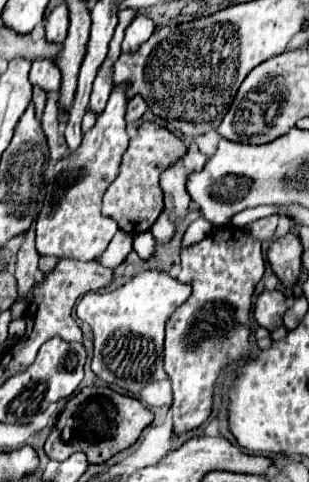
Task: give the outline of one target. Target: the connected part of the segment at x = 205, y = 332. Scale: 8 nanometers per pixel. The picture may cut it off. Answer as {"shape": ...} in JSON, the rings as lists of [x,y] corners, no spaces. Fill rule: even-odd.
{"shape":[[[238,227],[214,229],[200,243],[182,249],[182,267],[176,279],[180,283],[188,283],[192,287],[192,295],[170,315],[164,339],[164,369],[172,381],[172,393],[174,393],[172,421],[176,435],[196,429],[208,419],[212,409],[212,389],[218,373],[224,369],[224,365],[240,359],[250,351],[252,293],[262,275],[264,275],[264,259],[260,251],[260,241]]]}

